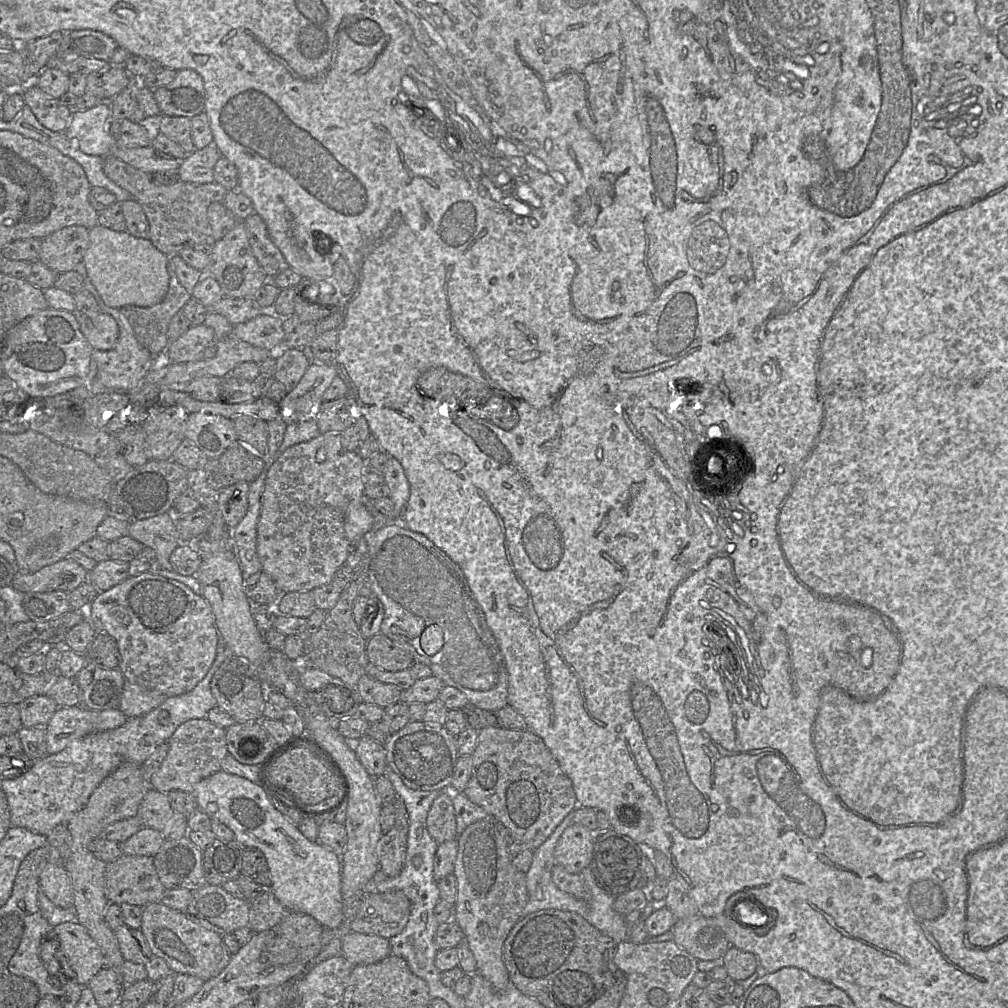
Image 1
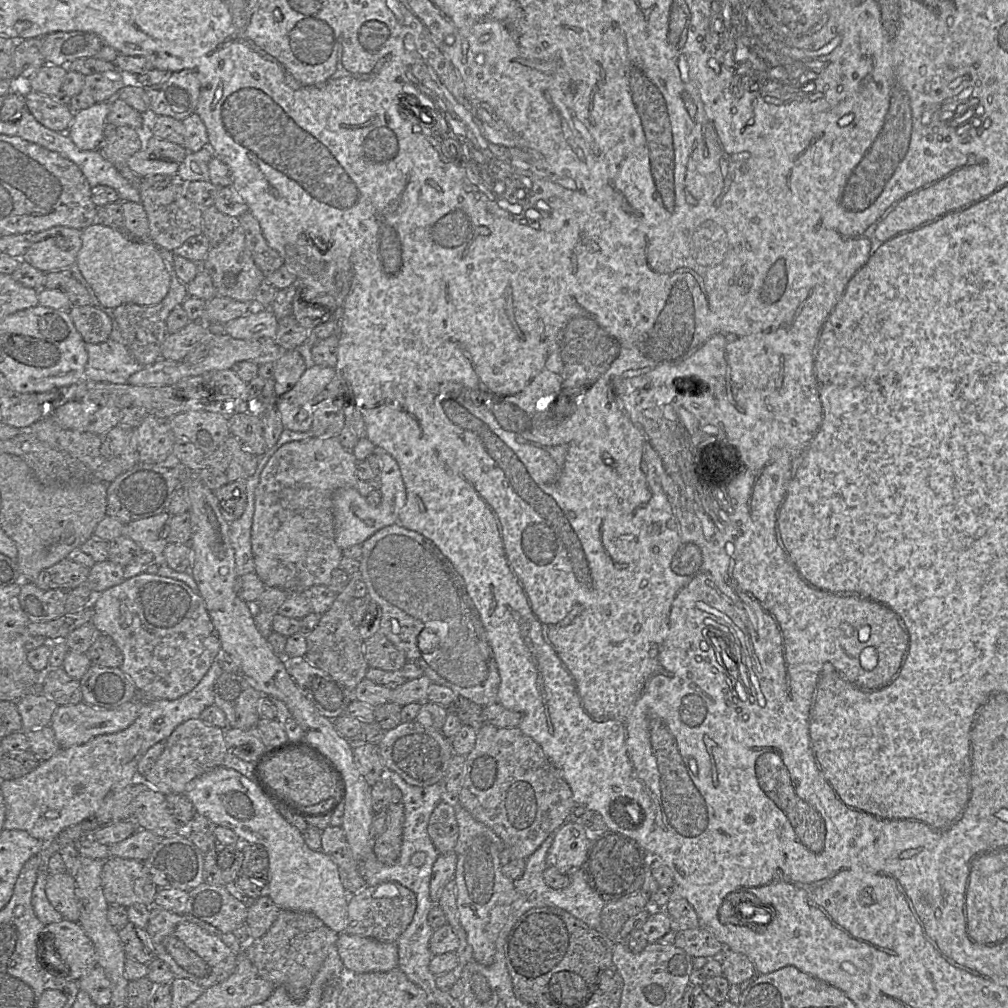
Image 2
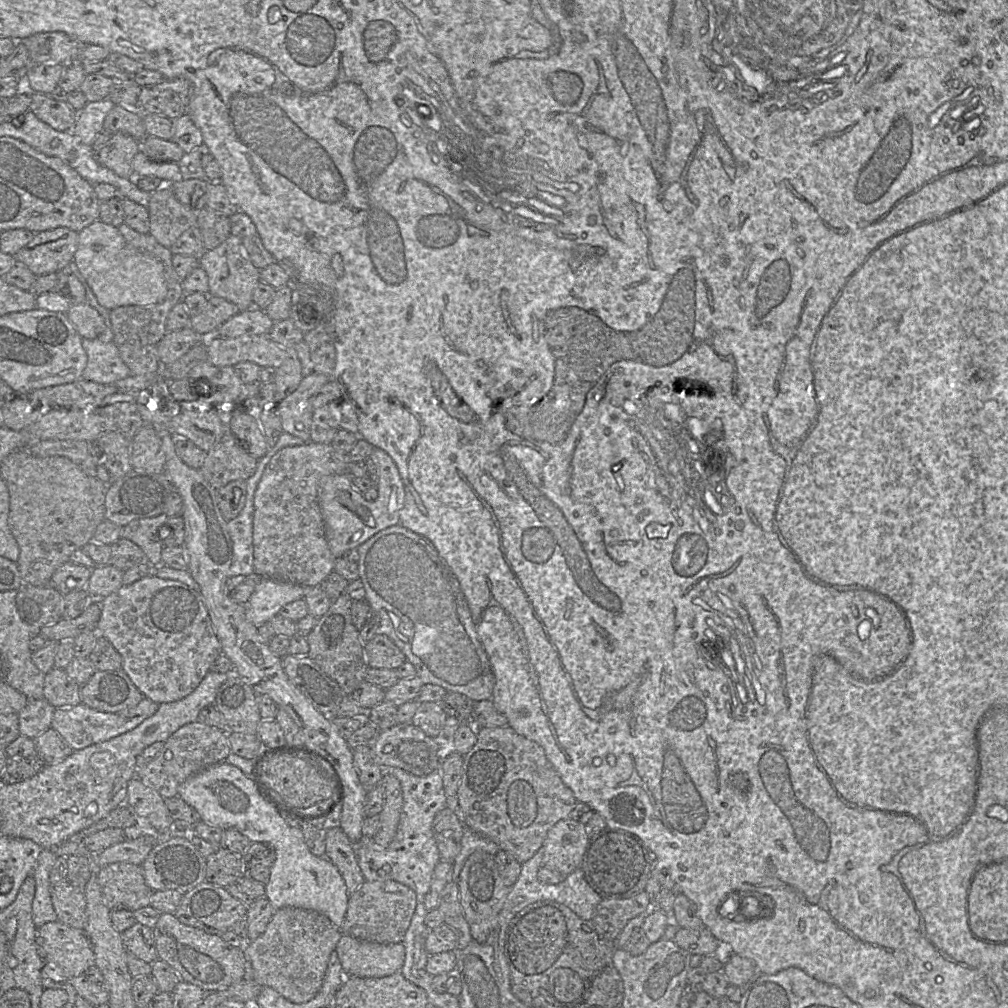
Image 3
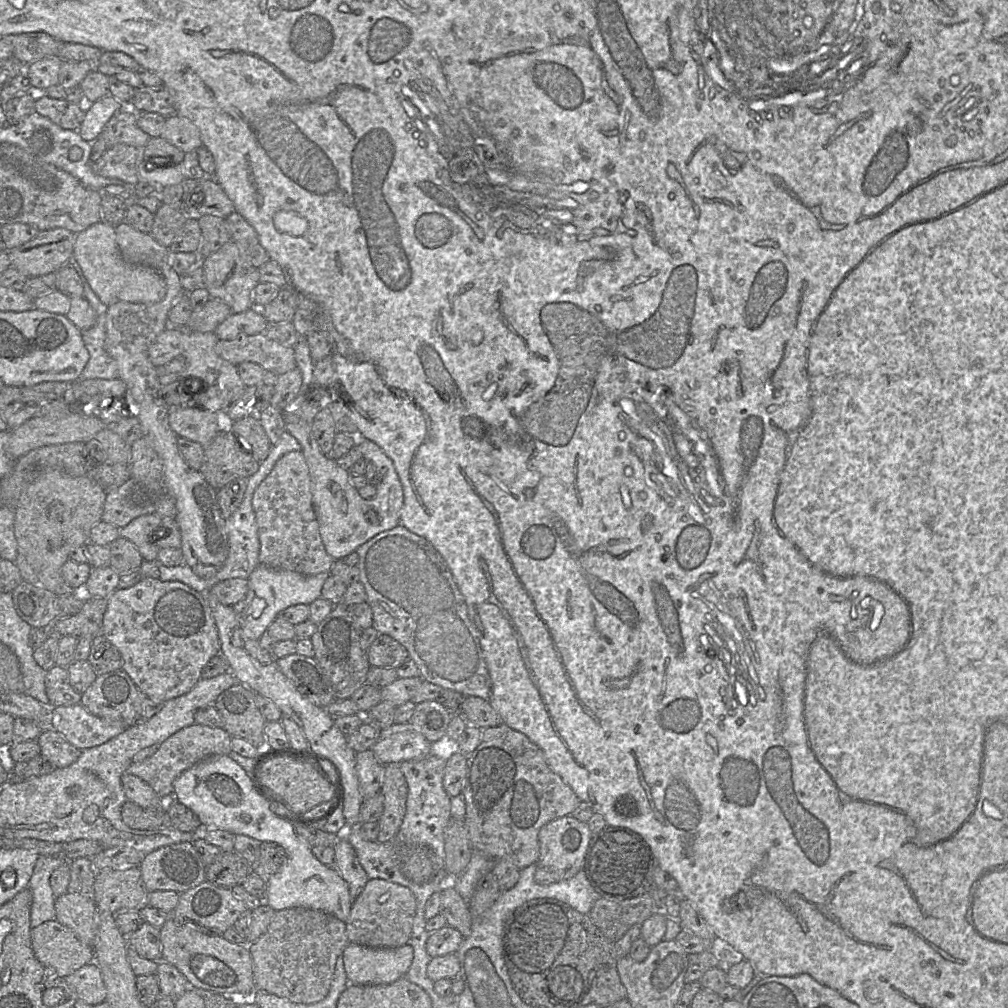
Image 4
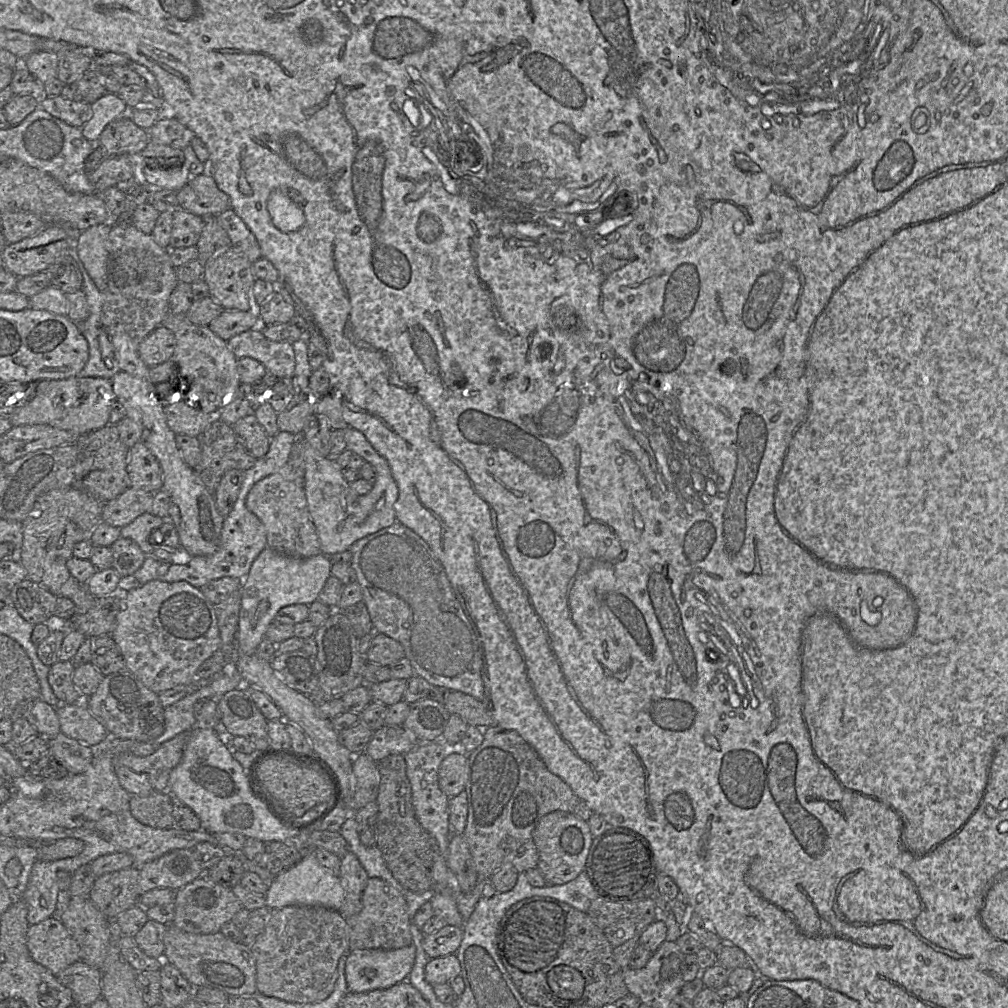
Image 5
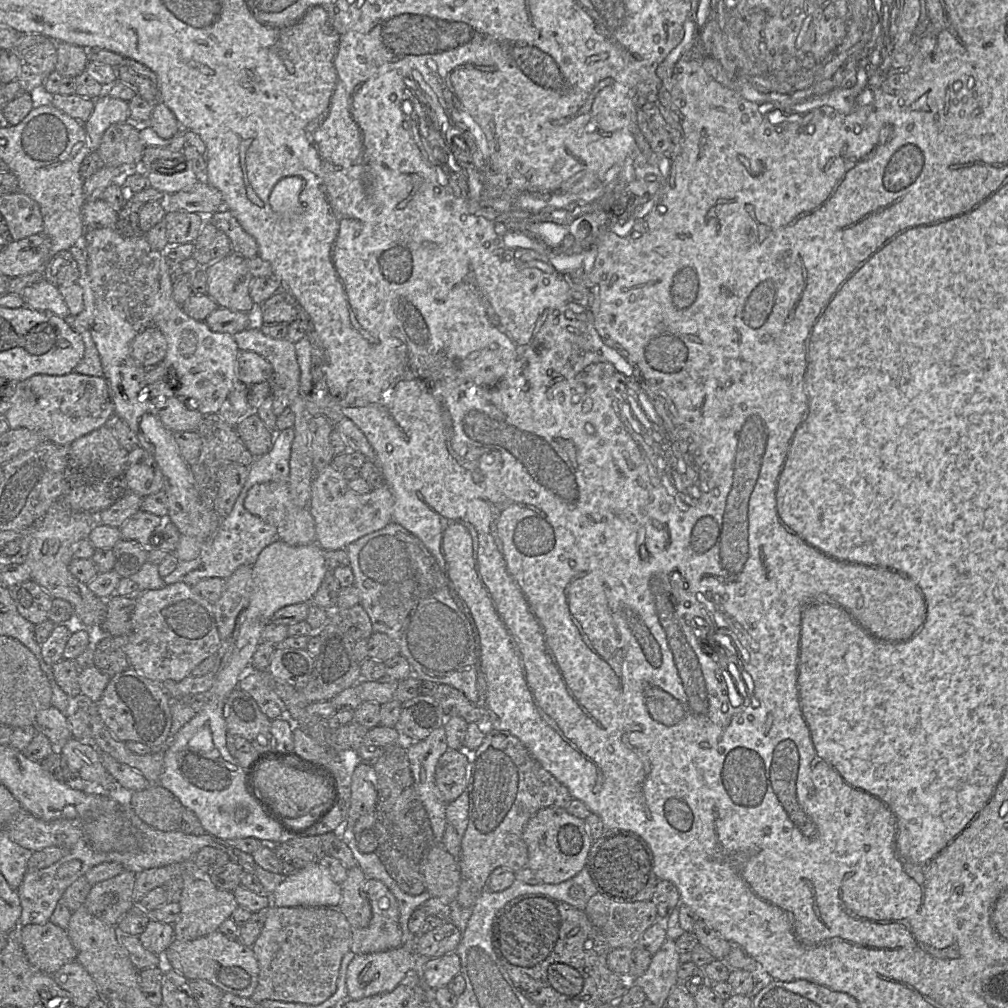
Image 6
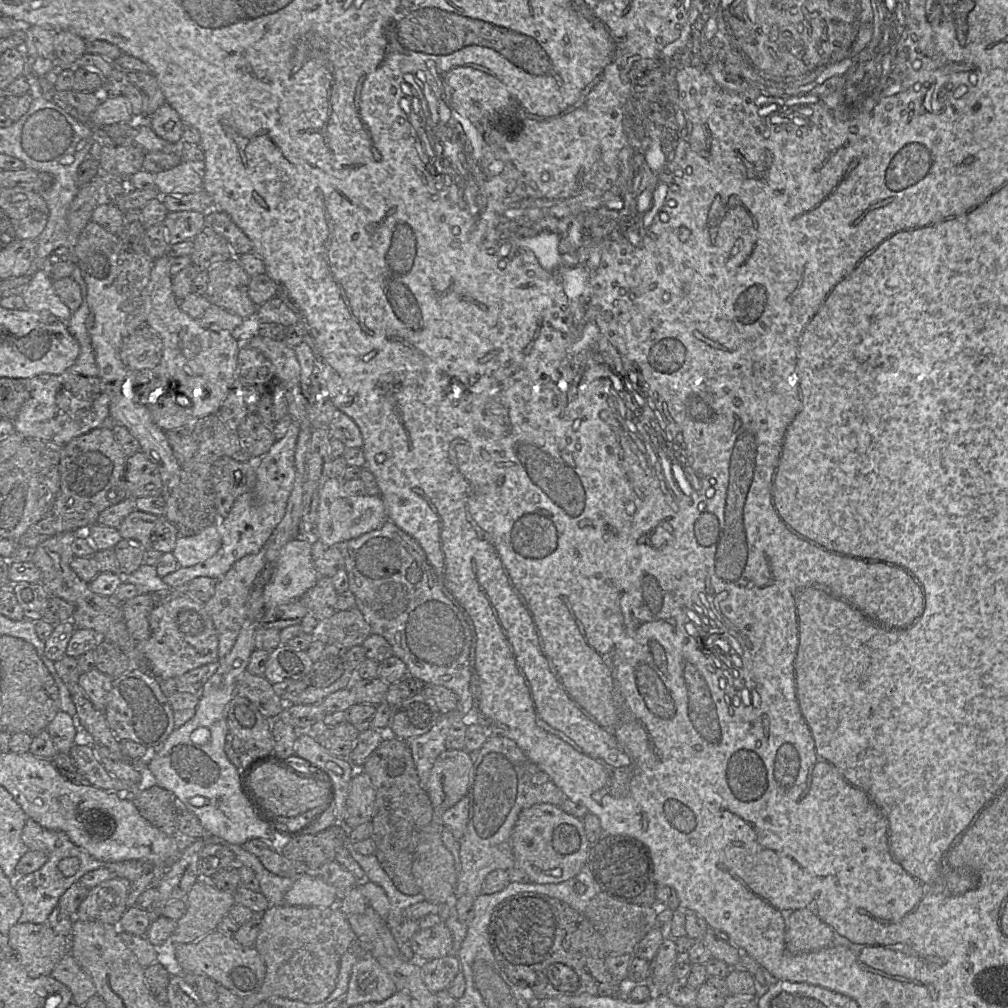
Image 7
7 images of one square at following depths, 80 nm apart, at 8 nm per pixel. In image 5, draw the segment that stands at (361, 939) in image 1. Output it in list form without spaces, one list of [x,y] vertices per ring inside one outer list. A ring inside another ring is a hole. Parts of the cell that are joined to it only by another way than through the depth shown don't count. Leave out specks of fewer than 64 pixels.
[[[412,944],[399,949],[349,950],[345,968],[348,991],[386,989],[407,980],[415,956]]]

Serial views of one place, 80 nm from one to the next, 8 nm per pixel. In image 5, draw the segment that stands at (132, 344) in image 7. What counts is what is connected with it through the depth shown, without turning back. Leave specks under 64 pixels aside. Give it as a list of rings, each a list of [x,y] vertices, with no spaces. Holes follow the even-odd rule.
[[[160,325],[142,340],[138,351],[142,361],[148,367],[153,367],[170,360],[175,346],[173,332]]]

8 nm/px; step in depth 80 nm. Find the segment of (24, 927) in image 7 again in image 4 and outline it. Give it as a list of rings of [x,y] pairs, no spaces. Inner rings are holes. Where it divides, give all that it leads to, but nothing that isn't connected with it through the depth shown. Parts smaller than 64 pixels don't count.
[[[56,919],[31,929],[31,944],[36,958],[51,972],[67,977],[94,961],[94,950]]]

